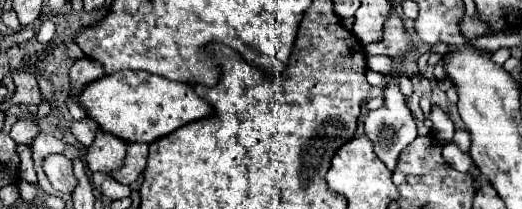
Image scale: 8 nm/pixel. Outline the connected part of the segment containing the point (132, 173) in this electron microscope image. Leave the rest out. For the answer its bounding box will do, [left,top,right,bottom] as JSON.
[111,143,147,185]

